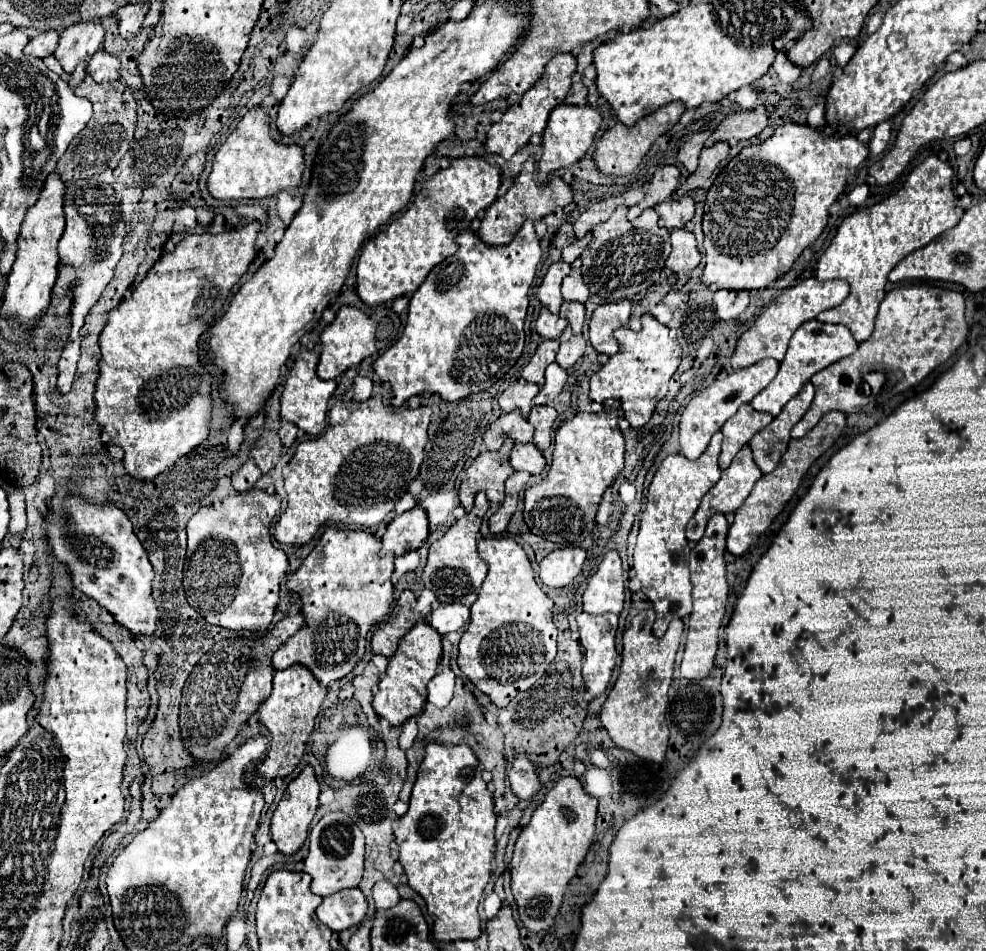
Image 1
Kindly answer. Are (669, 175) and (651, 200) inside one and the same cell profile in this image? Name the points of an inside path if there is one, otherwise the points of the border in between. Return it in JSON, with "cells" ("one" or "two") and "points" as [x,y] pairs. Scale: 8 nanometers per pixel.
{"cells":"one","points":[[665,186]]}

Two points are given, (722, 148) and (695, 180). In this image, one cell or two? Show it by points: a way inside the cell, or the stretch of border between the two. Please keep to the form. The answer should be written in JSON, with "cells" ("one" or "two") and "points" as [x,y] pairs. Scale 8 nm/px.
{"cells":"one","points":[[709,164]]}

